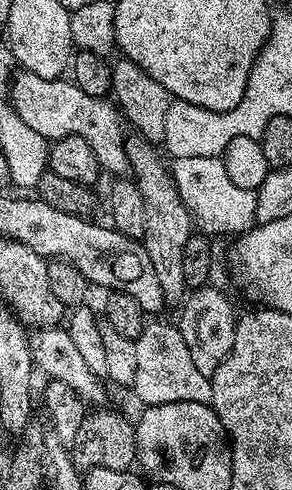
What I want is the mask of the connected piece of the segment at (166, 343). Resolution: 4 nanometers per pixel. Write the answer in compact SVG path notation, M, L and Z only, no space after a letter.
M152 319L147 322L142 331L134 340L138 351L138 371L134 375L134 383L130 387L131 392L136 392L136 397L141 401L141 406L161 405L162 403L212 403L212 378L202 375L198 367L194 367L190 360L190 350L186 347L186 342L182 339L179 328L175 324L167 325L164 321Z

